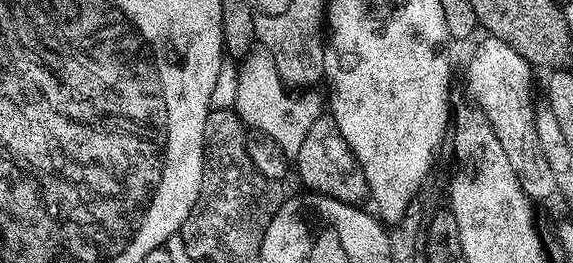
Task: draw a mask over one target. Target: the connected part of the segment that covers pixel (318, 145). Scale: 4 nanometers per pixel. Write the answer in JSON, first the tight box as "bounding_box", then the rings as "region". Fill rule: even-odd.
{"bounding_box":[296,117,370,205],"region":[[[321,117],[312,125],[301,142],[296,158],[298,175],[302,178],[303,188],[315,195],[327,195],[341,203],[362,205],[370,199],[368,181],[364,177],[364,169],[360,161],[356,161],[354,150],[344,141],[336,121],[332,117]]]}

